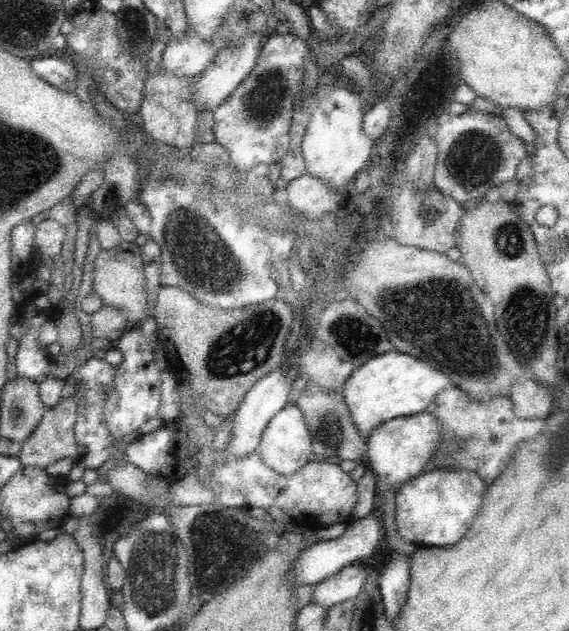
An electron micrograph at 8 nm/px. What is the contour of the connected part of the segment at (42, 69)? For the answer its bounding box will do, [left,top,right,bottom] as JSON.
[31,55,80,93]

